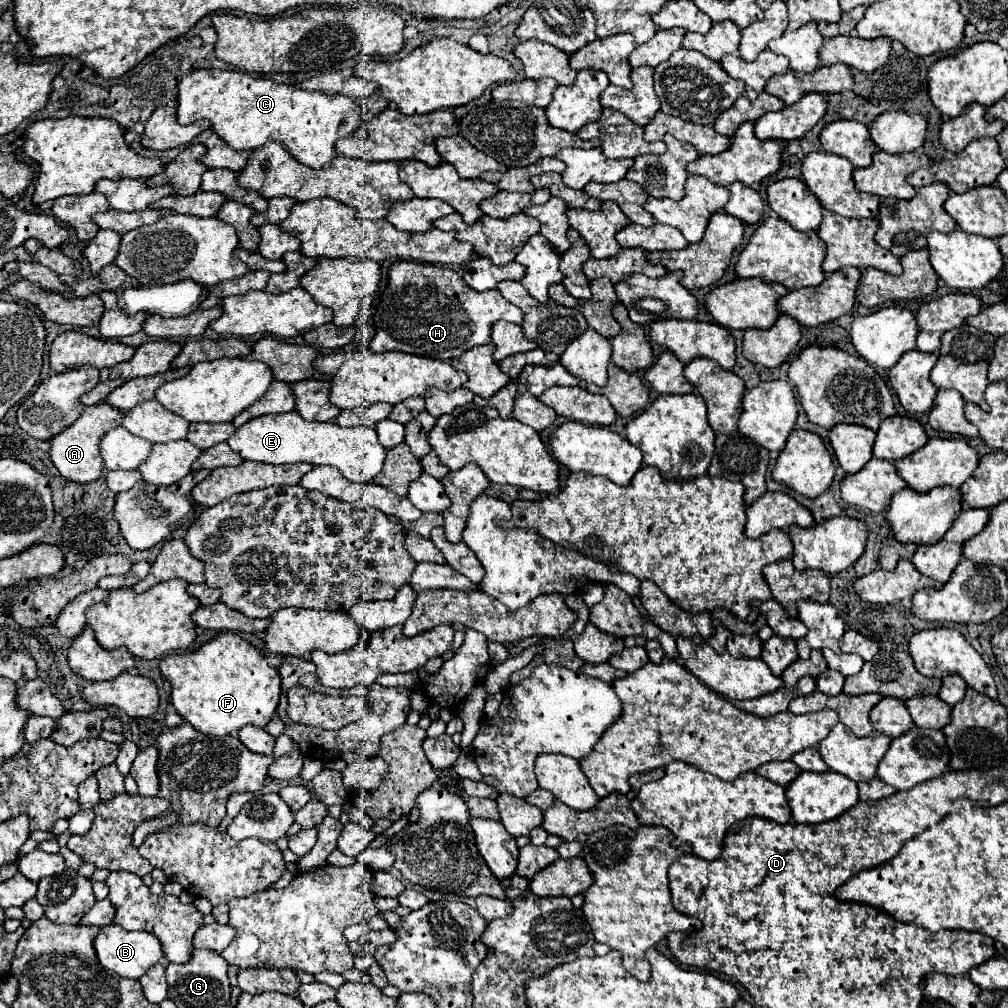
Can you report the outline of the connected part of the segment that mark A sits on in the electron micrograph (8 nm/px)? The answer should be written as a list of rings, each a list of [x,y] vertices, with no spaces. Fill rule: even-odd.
[[[98,402],[94,406],[88,406],[82,416],[68,426],[64,432],[56,434],[54,438],[50,438],[50,460],[56,466],[56,470],[66,478],[72,480],[76,484],[86,484],[92,480],[98,480],[102,476],[102,458],[98,452],[98,444],[102,434],[106,434],[110,428],[116,428],[122,424],[122,412],[118,412],[116,408],[110,408],[106,402]]]

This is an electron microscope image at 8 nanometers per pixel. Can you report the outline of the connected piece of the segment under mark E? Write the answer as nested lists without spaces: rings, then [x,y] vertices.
[[[296,412],[258,416],[240,426],[230,436],[228,444],[244,460],[256,460],[266,464],[308,462],[308,464],[334,466],[350,482],[370,482],[382,470],[386,456],[386,450],[378,442],[374,428],[368,426],[342,428],[334,422],[308,422]]]

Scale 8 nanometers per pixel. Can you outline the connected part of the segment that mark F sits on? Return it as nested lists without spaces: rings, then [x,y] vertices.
[[[232,632],[214,636],[198,650],[164,656],[160,672],[172,686],[170,702],[176,712],[202,734],[234,734],[246,724],[264,728],[280,700],[278,670],[268,666],[260,650]]]

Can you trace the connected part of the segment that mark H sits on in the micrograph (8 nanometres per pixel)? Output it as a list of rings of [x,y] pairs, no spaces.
[[[398,260],[388,268],[388,284],[376,304],[374,312],[376,334],[370,342],[370,352],[398,350],[438,360],[452,360],[474,346],[488,344],[490,328],[496,320],[522,324],[522,312],[518,312],[518,308],[514,308],[514,304],[510,304],[508,300],[502,300],[498,290],[484,290],[484,292],[472,290],[452,268],[422,264],[414,260]]]

